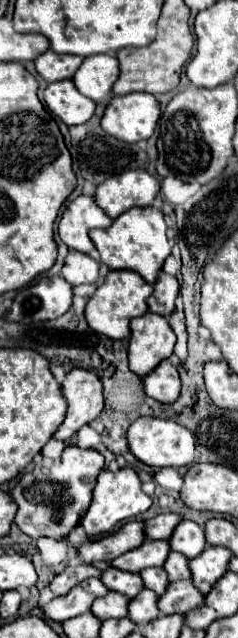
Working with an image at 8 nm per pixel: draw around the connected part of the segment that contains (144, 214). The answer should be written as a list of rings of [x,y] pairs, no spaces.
[[[155,205],[149,207],[131,207],[117,219],[109,229],[91,229],[91,241],[95,243],[97,251],[101,253],[101,261],[109,269],[129,269],[139,273],[151,285],[157,281],[157,275],[163,267],[163,261],[171,255],[171,245],[167,239],[167,223]]]

